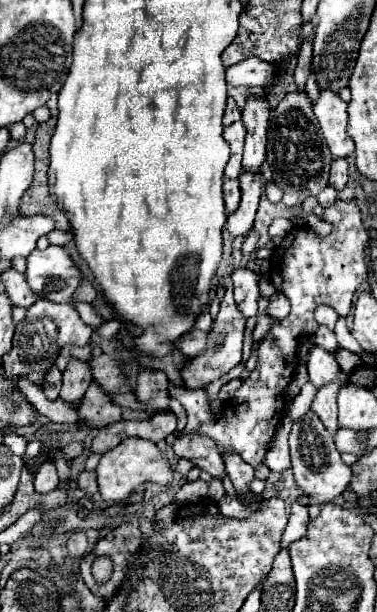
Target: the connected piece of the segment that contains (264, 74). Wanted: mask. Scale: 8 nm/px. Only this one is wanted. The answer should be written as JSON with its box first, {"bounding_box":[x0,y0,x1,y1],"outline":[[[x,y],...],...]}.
{"bounding_box":[227,57,275,87],"outline":[[[247,57],[227,67],[227,83],[233,87],[267,87],[275,79],[275,65]]]}

